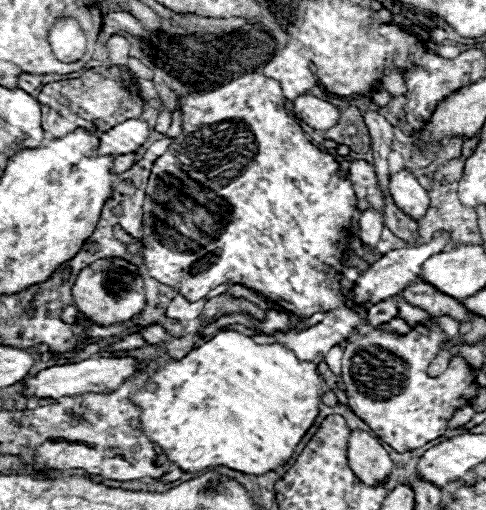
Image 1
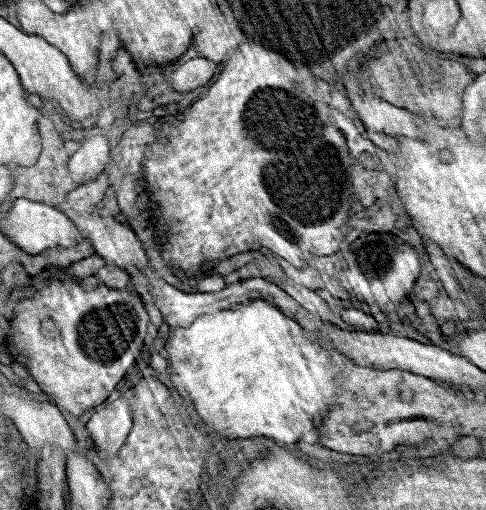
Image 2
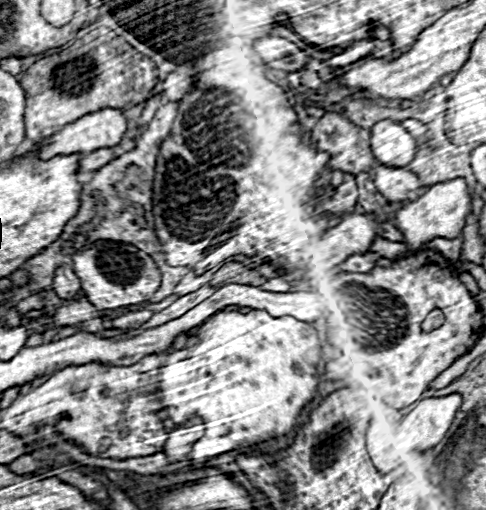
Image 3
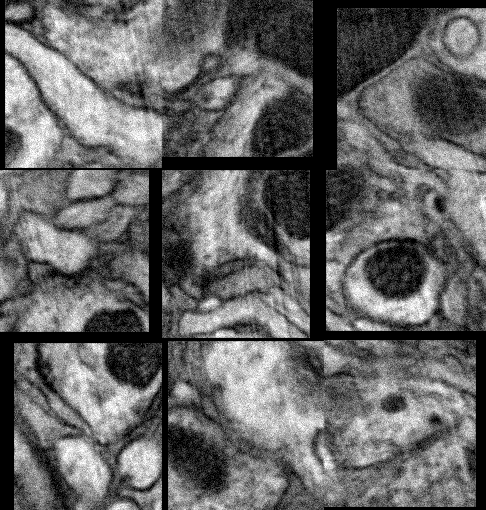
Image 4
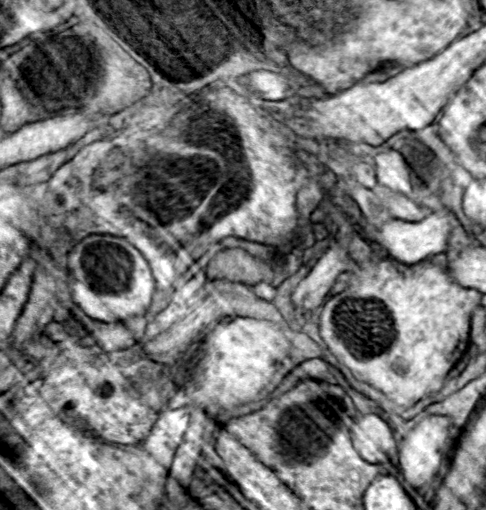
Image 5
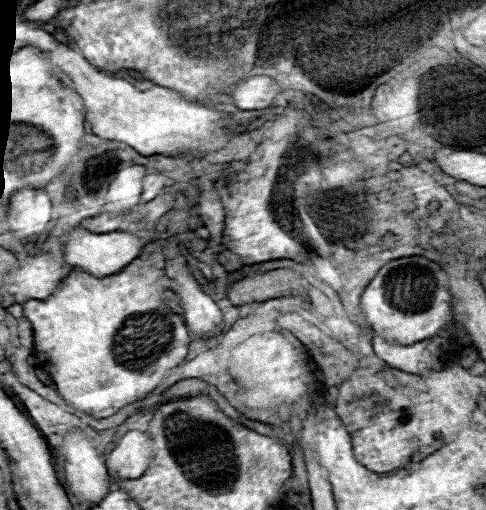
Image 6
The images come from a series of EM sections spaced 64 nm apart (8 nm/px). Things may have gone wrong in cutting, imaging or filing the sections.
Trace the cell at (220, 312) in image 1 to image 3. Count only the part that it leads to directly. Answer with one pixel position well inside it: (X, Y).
(231, 273)

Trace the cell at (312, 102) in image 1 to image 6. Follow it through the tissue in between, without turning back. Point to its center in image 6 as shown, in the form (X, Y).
(255, 94)

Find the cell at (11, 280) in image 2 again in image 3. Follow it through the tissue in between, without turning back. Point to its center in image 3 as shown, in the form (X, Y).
(473, 249)

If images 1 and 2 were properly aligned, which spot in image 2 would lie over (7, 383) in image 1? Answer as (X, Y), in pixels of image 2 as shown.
(477, 365)

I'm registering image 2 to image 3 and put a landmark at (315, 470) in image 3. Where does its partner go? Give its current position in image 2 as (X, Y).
(187, 451)

